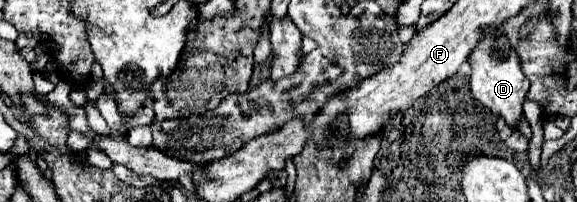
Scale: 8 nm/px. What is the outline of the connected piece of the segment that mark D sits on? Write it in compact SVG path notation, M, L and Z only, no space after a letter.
M486 32L486 36L480 40L480 44L474 48L474 52L470 54L470 90L472 96L484 104L494 116L504 118L510 128L518 128L518 122L524 120L524 110L522 104L526 100L528 94L528 78L522 74L520 68L520 58L516 52L512 52L506 60L498 60L496 58L496 34L494 32Z

